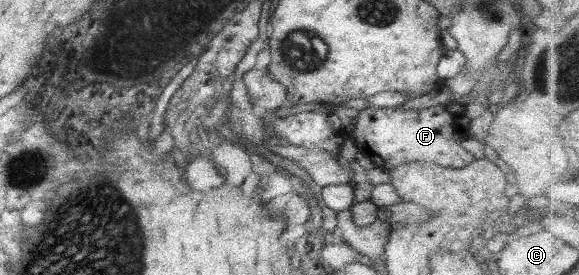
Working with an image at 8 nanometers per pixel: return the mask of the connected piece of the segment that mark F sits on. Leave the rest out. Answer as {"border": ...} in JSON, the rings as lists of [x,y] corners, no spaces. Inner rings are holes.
{"border":[[[451,103],[432,105],[419,110],[403,109],[400,106],[392,108],[367,107],[358,111],[356,124],[351,131],[353,141],[361,153],[366,153],[370,160],[381,170],[394,168],[400,163],[410,161],[425,161],[430,164],[442,165],[443,167],[460,168],[469,165],[474,157],[467,152],[459,143],[468,136],[467,128],[463,121],[455,114],[449,113]]]}

